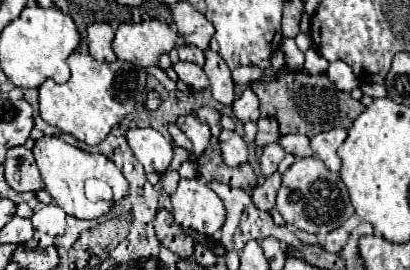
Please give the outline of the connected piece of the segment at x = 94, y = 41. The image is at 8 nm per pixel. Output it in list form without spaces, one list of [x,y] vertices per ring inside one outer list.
[[[94,23],[88,27],[88,47],[90,55],[100,63],[112,63],[116,61],[116,55],[112,51],[114,41],[114,29],[106,23]]]

